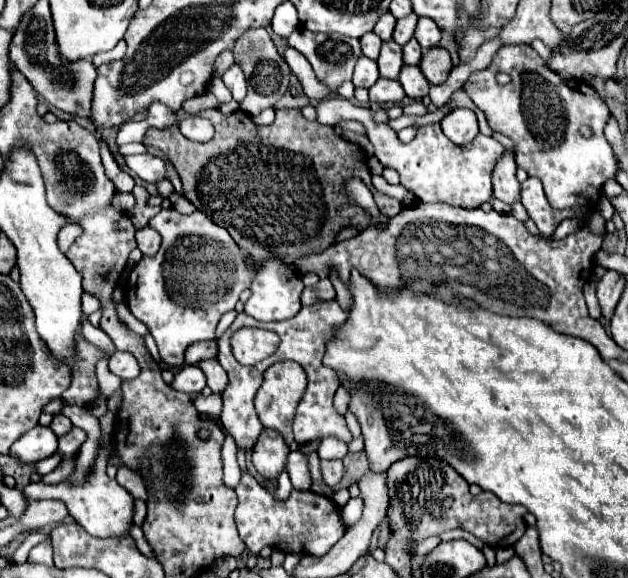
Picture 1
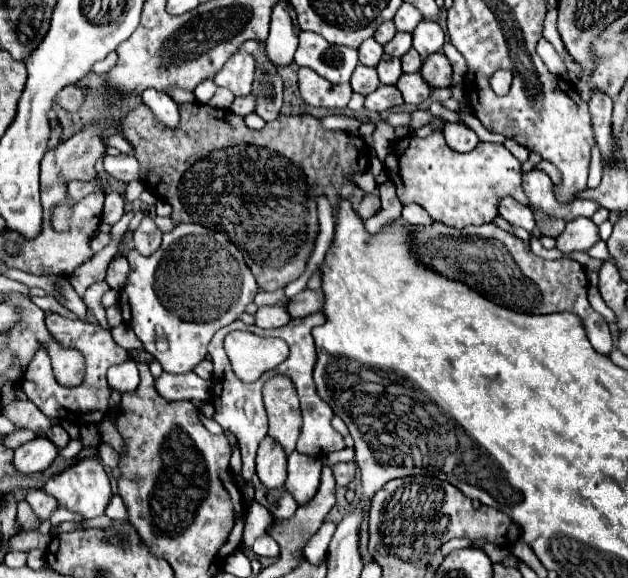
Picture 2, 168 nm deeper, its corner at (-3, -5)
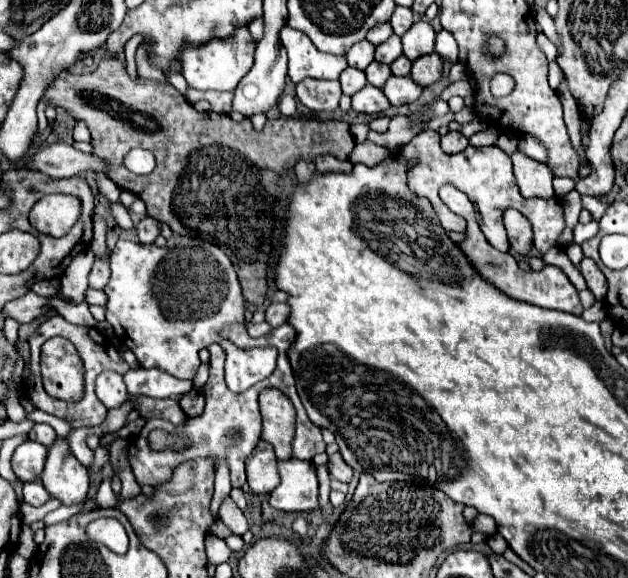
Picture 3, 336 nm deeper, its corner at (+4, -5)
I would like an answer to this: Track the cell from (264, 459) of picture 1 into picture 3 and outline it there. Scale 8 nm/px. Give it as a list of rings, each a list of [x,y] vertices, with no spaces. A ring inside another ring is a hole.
[[[260,441],[246,461],[246,477],[248,477],[248,485],[250,485],[252,493],[266,495],[266,493],[274,491],[274,487],[278,487],[280,475],[278,475],[276,463],[278,463],[278,459],[276,459],[270,443]]]

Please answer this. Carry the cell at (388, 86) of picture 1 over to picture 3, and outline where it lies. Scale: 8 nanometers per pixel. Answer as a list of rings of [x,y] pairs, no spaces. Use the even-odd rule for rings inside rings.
[[[366,85],[362,91],[352,95],[352,109],[368,115],[382,115],[390,103],[386,101],[384,93],[372,85]]]

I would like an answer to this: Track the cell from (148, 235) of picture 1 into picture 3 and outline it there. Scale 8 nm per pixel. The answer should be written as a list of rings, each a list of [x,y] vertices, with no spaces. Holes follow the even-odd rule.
[[[144,217],[138,227],[136,233],[140,237],[140,243],[154,243],[154,239],[160,235],[160,221],[156,221],[154,217]]]

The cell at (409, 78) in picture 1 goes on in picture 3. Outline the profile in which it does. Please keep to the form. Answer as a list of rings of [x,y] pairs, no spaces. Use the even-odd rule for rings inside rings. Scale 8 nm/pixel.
[[[390,77],[386,81],[386,85],[382,87],[386,99],[390,101],[390,105],[408,105],[412,101],[416,101],[422,93],[422,87],[416,85],[410,77]]]

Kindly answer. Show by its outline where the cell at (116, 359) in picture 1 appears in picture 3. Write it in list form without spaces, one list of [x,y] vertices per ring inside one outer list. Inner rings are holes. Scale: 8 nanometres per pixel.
[[[106,371],[106,373],[98,375],[96,395],[108,409],[126,403],[128,401],[128,391],[126,391],[122,375],[118,375],[114,371]]]

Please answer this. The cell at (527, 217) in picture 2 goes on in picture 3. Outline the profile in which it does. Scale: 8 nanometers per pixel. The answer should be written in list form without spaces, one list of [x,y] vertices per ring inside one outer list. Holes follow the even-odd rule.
[[[508,209],[504,213],[504,227],[508,231],[512,251],[516,251],[522,257],[528,257],[528,253],[532,251],[532,227],[530,227],[530,221],[526,221],[522,217],[522,213],[518,213],[514,209]]]

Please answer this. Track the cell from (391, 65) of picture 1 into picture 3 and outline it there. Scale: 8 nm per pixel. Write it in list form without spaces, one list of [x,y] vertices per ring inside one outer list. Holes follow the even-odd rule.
[[[378,61],[370,63],[370,65],[364,69],[364,73],[366,73],[366,77],[368,77],[368,83],[374,85],[374,87],[384,87],[384,83],[388,81],[388,77],[392,75],[390,67],[384,65],[384,63],[378,63]]]

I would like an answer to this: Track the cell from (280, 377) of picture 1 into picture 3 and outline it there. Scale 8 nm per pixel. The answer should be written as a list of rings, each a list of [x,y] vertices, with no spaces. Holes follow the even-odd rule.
[[[264,389],[260,393],[260,413],[262,413],[262,439],[268,441],[278,459],[292,457],[292,437],[296,411],[290,399],[278,389]]]

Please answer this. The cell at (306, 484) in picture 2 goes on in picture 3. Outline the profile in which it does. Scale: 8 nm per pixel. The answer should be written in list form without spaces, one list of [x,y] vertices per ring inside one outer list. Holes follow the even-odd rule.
[[[278,461],[280,485],[270,493],[268,503],[278,511],[312,511],[318,507],[316,467],[310,461]]]

